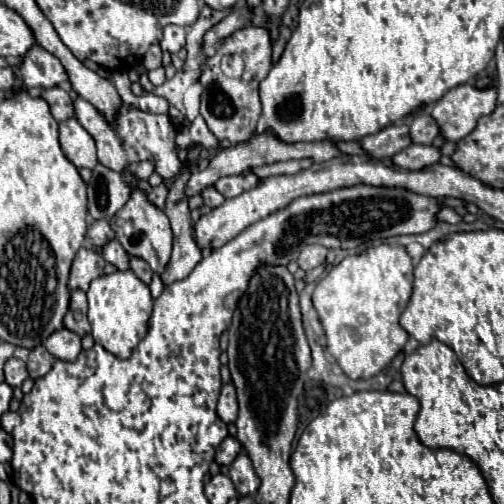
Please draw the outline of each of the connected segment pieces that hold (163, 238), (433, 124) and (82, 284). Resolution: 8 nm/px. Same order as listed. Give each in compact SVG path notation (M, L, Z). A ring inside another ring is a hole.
M135 190L129 202L111 218L111 226L117 234L117 240L129 252L129 256L143 258L151 266L153 274L157 276L163 274L163 268L167 268L167 260L171 258L171 244L173 244L171 226L163 210L149 204L147 196L141 190Z
M423 108L423 112L417 112L409 120L409 126L411 126L411 138L417 144L431 144L441 134L439 122L431 116L429 108Z
M79 248L69 276L69 290L83 290L87 292L91 280L101 276L101 270L105 266L105 260L99 252L91 248Z

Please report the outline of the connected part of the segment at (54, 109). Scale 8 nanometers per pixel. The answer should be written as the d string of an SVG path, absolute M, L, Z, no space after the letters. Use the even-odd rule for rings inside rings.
M55 86L55 88L49 88L41 94L41 98L45 98L51 106L51 114L55 116L57 122L63 122L63 120L69 120L75 116L75 108L73 108L73 100L69 98L69 94Z

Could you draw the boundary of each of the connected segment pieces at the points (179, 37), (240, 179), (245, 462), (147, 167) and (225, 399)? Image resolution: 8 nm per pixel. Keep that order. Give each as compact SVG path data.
M167 26L163 30L163 40L161 40L161 50L177 54L185 46L185 28L181 26Z
M249 174L249 176L225 176L225 178L219 178L215 182L215 190L221 192L225 198L231 198L231 196L239 196L241 192L253 188L257 182L259 182L259 178L253 174Z
M239 454L229 466L229 478L233 480L239 496L253 496L259 490L259 476L255 474L251 460L245 454Z
M139 162L139 164L133 164L131 168L129 168L129 172L137 178L137 180L147 180L149 176L151 176L151 172L153 172L153 162Z
M231 382L221 388L221 396L217 402L217 414L225 424L235 422L237 418L237 398L235 398L235 388Z

